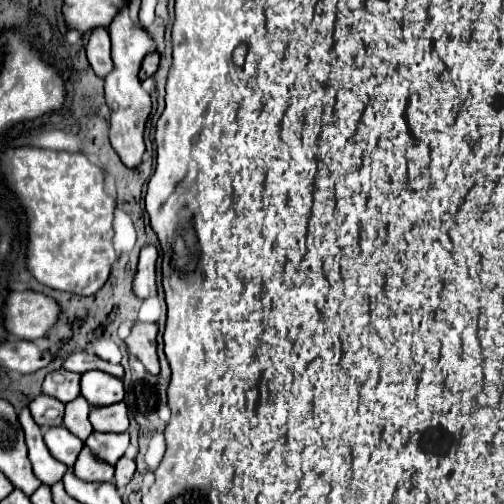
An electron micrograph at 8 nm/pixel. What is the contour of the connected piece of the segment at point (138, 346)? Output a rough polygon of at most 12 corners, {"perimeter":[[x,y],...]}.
{"perimeter":[[136,322],[128,350],[158,374],[156,324]]}

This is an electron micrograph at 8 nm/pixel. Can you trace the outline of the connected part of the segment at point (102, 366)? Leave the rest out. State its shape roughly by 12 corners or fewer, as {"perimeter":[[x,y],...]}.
{"perimeter":[[74,352],[64,362],[68,372],[100,370],[124,376],[120,364],[110,364],[86,352]]}

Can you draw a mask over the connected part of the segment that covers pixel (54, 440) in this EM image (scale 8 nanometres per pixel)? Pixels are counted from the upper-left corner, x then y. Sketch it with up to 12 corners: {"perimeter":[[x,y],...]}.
{"perimeter":[[64,426],[50,428],[50,454],[72,466],[84,446]]}

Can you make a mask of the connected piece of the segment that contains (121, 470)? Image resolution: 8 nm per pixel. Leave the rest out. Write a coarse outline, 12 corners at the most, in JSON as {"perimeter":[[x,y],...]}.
{"perimeter":[[122,456],[116,464],[114,484],[122,490],[134,476],[136,464]]}

